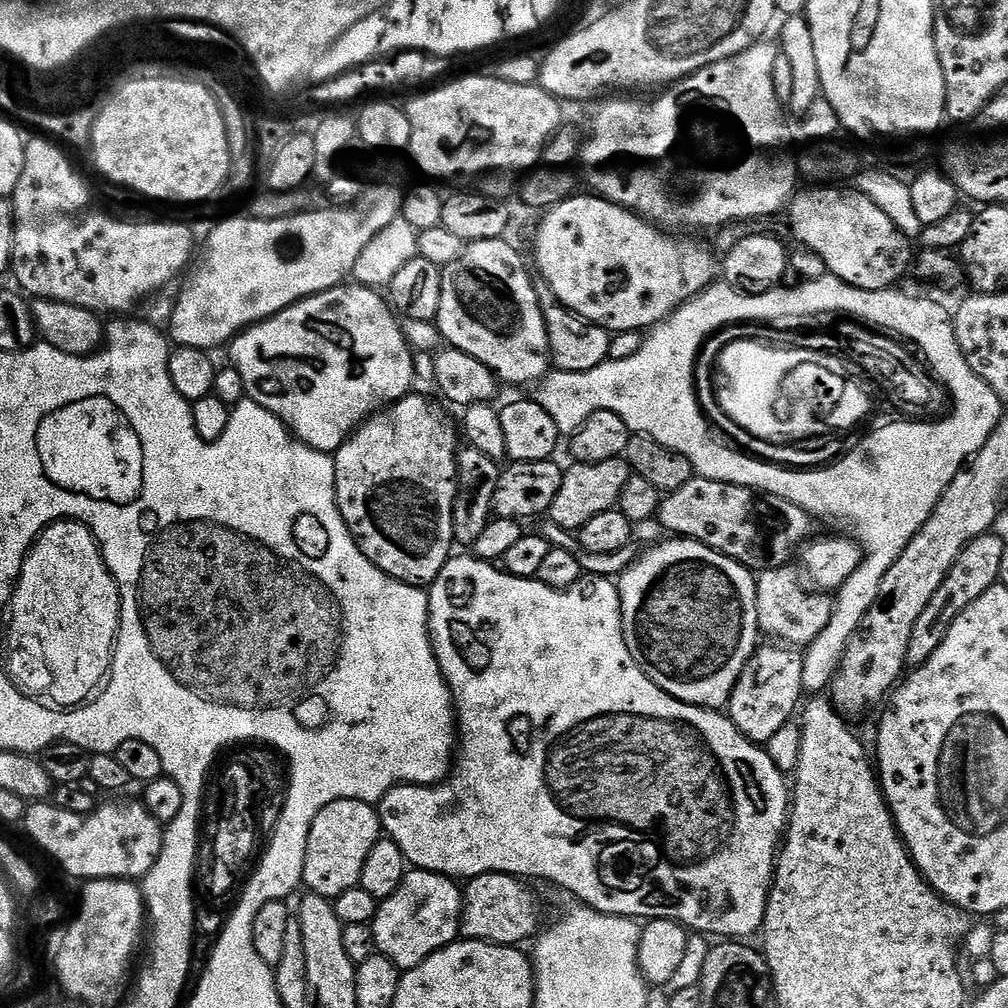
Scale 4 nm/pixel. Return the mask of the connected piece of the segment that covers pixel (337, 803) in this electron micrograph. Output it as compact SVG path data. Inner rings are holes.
M335 800L314 818L310 838L306 842L303 887L313 896L335 898L357 887L362 866L370 858L370 850L382 839L380 814L373 805L361 800Z

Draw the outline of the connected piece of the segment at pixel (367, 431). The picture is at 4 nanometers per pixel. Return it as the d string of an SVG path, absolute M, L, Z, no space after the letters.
M409 394L397 400L395 404L375 413L367 422L360 425L345 444L334 454L336 462L336 505L346 522L346 526L352 531L356 545L366 554L366 558L378 570L398 580L402 584L414 584L417 586L431 586L438 578L438 574L446 566L446 562L453 555L454 541L452 539L452 515L456 505L456 489L458 487L458 447L456 448L456 436L458 440L458 428L448 421L448 416L432 400L424 396Z

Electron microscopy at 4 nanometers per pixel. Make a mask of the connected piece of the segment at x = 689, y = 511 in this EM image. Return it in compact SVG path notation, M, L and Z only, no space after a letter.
M696 476L690 482L686 482L686 486L682 486L682 490L674 490L667 493L660 501L660 510L658 513L658 521L662 527L676 538L683 538L685 540L696 540L699 544L704 544L708 548L713 548L716 552L721 552L726 558L730 558L734 562L741 564L743 568L751 570L753 573L759 574L770 568L780 568L787 565L792 559L791 556L796 551L801 551L804 539L812 532L812 523L814 523L813 517L806 510L802 510L798 506L794 506L794 502L786 502L782 498L777 496L765 496L756 491L754 488L743 488L742 486L734 486L730 482L718 482L717 480L707 480L704 476Z

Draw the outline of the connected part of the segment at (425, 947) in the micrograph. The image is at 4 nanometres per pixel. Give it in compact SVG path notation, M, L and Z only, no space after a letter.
M409 871L402 886L398 886L390 898L379 901L376 918L371 921L376 952L388 956L397 968L407 970L456 943L460 936L462 911L462 888L456 884L459 883L455 879L439 872Z

